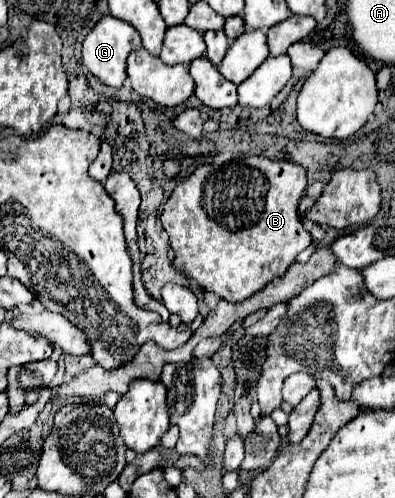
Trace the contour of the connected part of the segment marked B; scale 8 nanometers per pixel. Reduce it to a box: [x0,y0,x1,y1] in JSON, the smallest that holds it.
[161,155,311,301]

